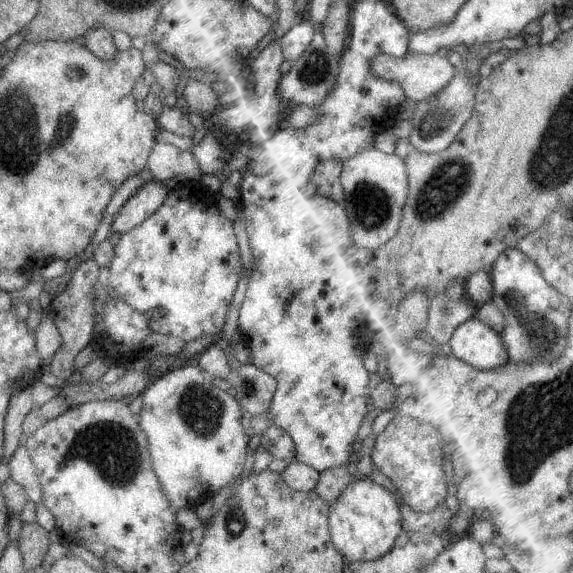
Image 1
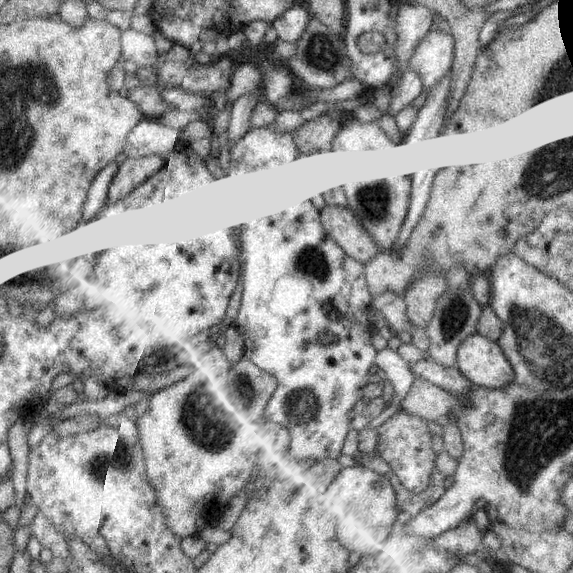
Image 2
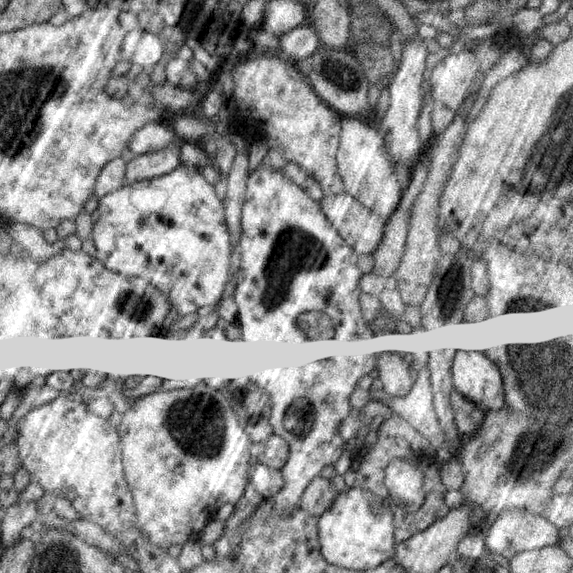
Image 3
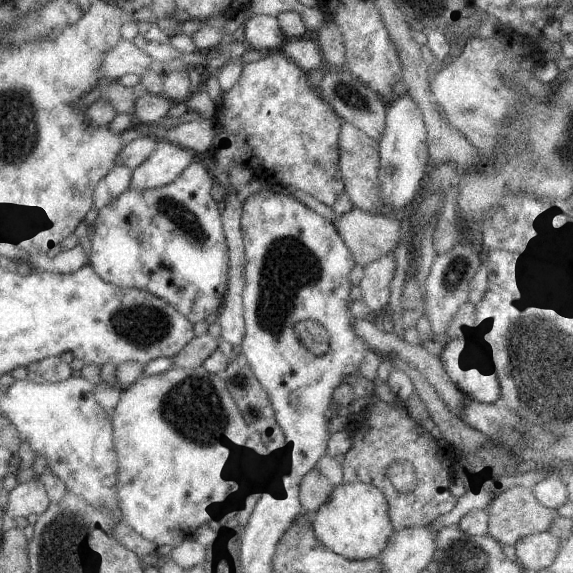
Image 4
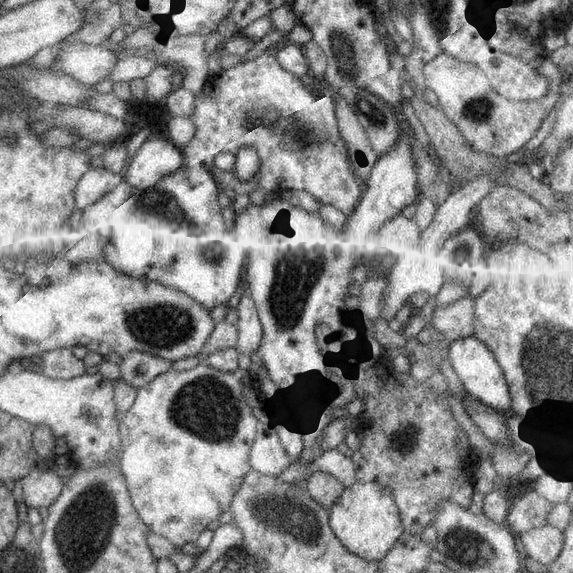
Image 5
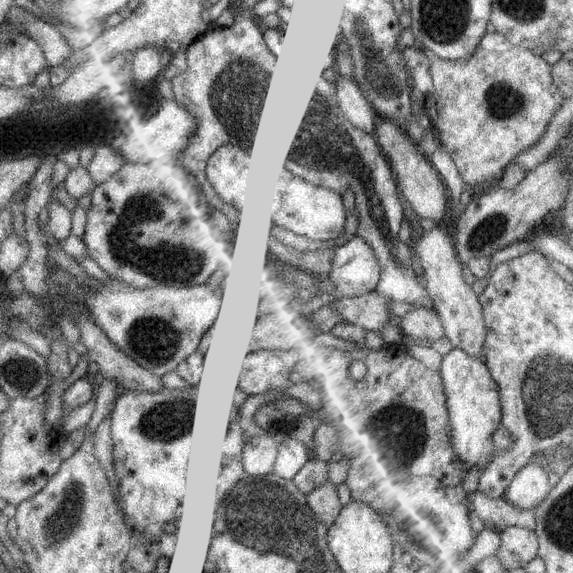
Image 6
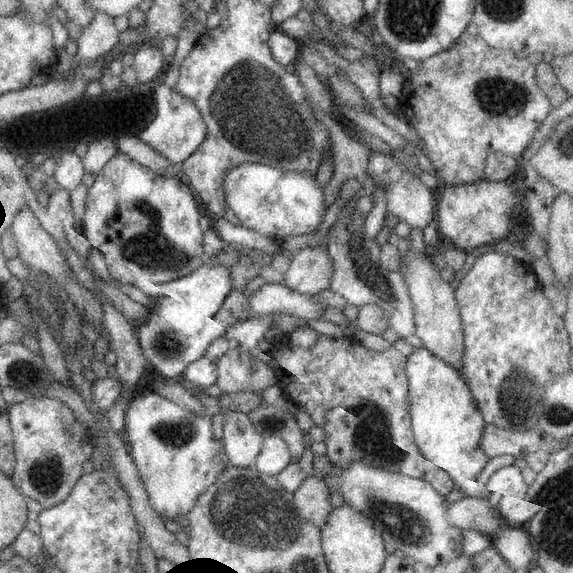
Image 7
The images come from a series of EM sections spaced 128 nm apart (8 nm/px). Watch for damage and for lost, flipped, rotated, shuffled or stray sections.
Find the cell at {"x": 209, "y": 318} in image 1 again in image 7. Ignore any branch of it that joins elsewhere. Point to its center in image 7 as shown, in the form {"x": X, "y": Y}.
{"x": 144, "y": 227}

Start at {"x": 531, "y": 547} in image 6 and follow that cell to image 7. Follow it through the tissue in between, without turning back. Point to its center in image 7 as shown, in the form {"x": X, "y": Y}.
{"x": 515, "y": 546}

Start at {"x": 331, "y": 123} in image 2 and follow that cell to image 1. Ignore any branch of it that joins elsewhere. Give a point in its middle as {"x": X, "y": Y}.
{"x": 326, "y": 176}

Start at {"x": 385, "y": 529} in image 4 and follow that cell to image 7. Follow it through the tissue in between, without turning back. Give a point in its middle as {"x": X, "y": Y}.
{"x": 354, "y": 552}

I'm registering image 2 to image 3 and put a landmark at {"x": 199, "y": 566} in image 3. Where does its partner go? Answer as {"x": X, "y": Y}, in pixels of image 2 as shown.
{"x": 210, "y": 566}

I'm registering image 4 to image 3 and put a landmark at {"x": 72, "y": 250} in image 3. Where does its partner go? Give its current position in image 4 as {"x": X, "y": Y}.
{"x": 73, "y": 272}

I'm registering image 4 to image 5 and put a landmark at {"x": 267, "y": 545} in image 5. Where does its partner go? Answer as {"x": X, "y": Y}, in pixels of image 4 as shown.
{"x": 253, "y": 549}

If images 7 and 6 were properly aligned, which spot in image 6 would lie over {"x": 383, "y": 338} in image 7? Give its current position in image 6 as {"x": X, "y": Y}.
{"x": 415, "y": 344}

